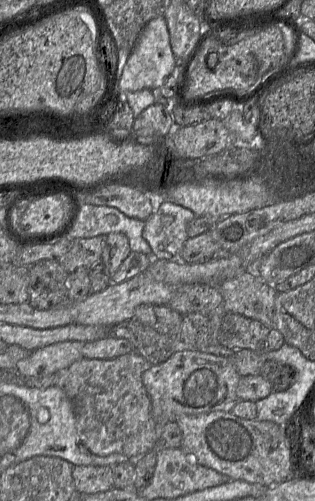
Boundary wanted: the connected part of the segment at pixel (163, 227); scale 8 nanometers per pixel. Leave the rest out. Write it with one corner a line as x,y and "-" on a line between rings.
155,200
155,212
145,221
143,237
159,260
178,260
188,239
187,227
196,215
169,200

